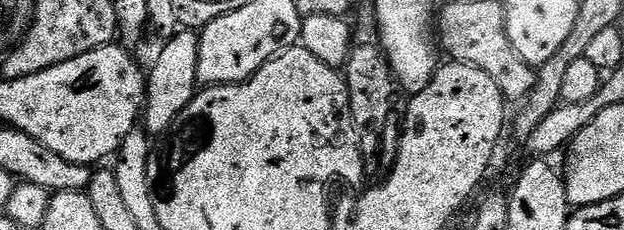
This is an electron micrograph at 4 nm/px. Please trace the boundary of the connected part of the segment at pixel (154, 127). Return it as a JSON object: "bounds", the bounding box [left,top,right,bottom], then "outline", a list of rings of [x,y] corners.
{"bounds":[145,31,199,134],"outline":[[[179,31],[174,37],[162,42],[163,50],[155,57],[151,73],[145,77],[145,129],[148,134],[166,134],[172,123],[185,111],[185,107],[195,98],[197,92],[197,51],[199,50],[199,33]]]}

